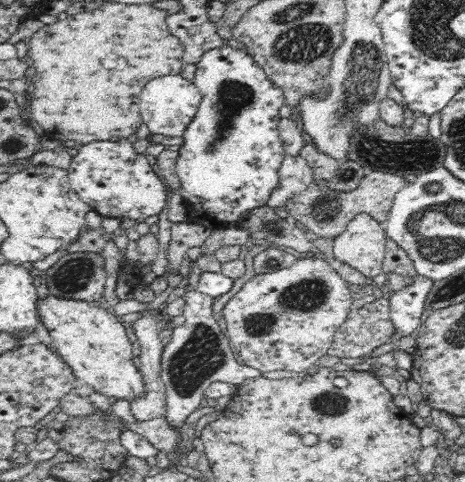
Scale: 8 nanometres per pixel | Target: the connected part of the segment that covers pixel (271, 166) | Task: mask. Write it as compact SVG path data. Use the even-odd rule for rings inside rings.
M223 44L218 48L213 48L205 52L196 65L197 69L192 81L201 90L203 97L201 103L198 105L196 116L192 118L188 126L186 126L186 130L184 130L183 145L178 148L179 156L177 158L176 168L177 176L181 182L178 192L182 195L188 208L188 220L186 221L204 225L211 230L228 229L230 226L234 226L249 210L265 205L273 190L280 182L279 170L287 152L285 151L285 144L279 136L278 125L281 119L280 108L285 105L285 100L283 92L277 87L277 84L269 79L263 71L263 68L244 50Z

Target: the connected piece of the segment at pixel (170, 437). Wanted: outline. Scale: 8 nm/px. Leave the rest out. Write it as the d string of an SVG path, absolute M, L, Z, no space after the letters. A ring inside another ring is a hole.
M164 416L144 420L144 422L123 422L122 427L147 438L155 449L168 455L174 452L179 440L179 432L170 425Z

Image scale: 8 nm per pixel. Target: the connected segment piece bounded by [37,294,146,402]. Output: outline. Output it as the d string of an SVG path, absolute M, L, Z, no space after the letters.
M52 294L38 299L37 313L49 330L53 350L72 369L79 383L94 388L96 393L112 401L122 399L130 402L146 396L144 379L133 362L127 327L115 313L90 306L88 301L60 298Z

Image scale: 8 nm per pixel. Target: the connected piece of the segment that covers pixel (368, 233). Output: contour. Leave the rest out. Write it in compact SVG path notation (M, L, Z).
M367 212L356 214L344 232L334 238L336 260L354 268L371 279L382 274L386 235L384 223L374 220Z

